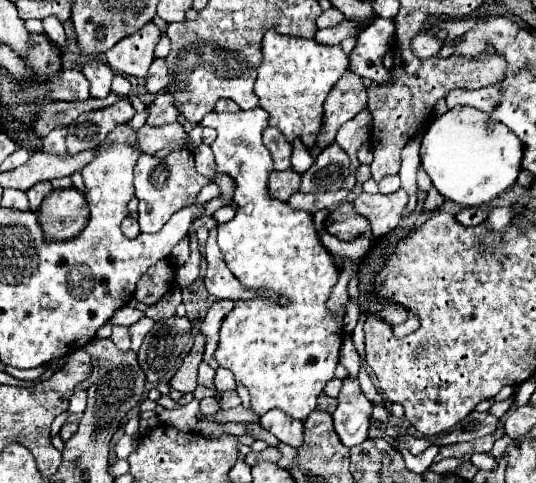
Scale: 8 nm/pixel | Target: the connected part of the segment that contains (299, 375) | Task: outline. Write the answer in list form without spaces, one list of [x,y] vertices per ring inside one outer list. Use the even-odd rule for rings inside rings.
[[[261,107],[235,113],[211,113],[203,117],[201,125],[213,127],[217,131],[217,141],[211,143],[217,171],[231,175],[237,185],[233,195],[233,201],[237,203],[237,215],[229,223],[219,225],[219,247],[227,267],[245,287],[267,289],[273,295],[291,297],[291,307],[279,307],[273,299],[235,303],[235,309],[223,321],[215,359],[221,367],[231,369],[235,373],[235,379],[249,389],[251,407],[259,415],[265,415],[271,409],[283,409],[287,415],[305,421],[307,415],[315,411],[317,397],[325,389],[327,381],[331,381],[339,363],[339,347],[343,343],[343,313],[333,315],[325,305],[331,295],[331,287],[337,283],[339,269],[335,267],[329,251],[319,241],[313,225],[313,215],[299,211],[289,203],[273,199],[267,193],[269,175],[273,171],[271,155],[261,141],[263,127],[267,127],[267,113]]]

